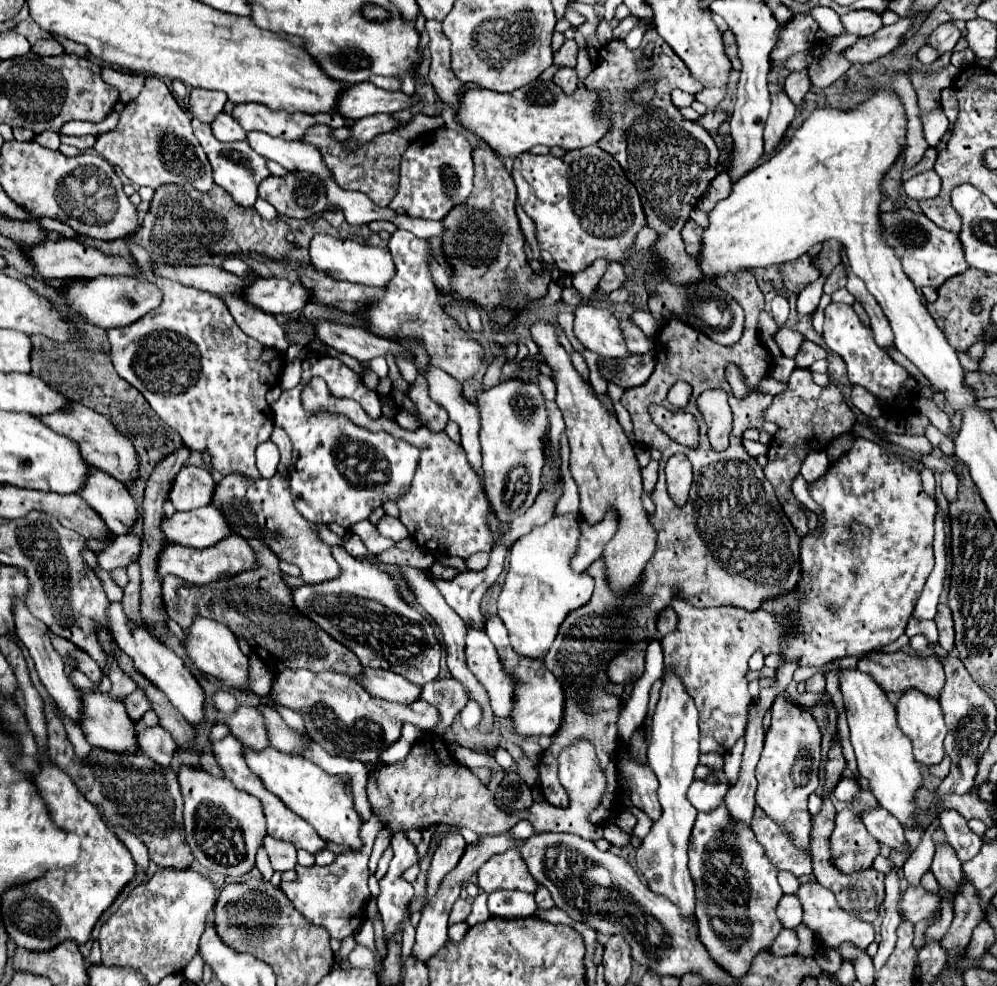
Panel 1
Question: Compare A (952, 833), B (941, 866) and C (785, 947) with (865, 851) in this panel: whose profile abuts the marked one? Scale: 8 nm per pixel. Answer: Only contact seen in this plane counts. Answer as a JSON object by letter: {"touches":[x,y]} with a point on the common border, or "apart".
{"A":"apart","B":"apart","C":"apart"}

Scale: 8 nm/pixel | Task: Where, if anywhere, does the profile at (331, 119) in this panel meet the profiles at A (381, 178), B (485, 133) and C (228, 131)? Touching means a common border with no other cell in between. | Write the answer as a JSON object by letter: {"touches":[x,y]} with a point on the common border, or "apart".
{"A":{"touches":[317,124]},"B":"apart","C":{"touches":[239,122]}}

